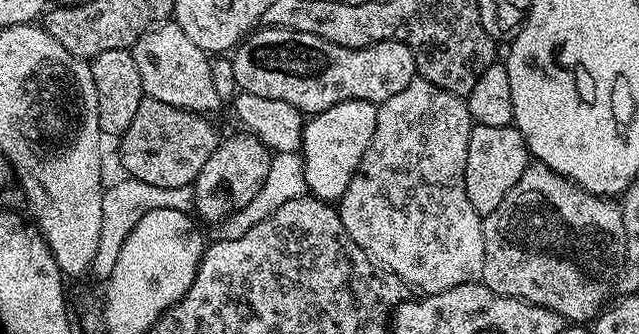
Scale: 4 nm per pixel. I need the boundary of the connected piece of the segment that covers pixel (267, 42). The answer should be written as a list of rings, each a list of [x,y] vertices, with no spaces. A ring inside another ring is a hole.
[[[259,28],[234,47],[230,55],[239,90],[285,100],[304,115],[314,116],[345,100],[380,103],[397,96],[417,76],[413,52],[400,42],[378,42],[365,48],[345,48],[309,36],[309,32]]]

